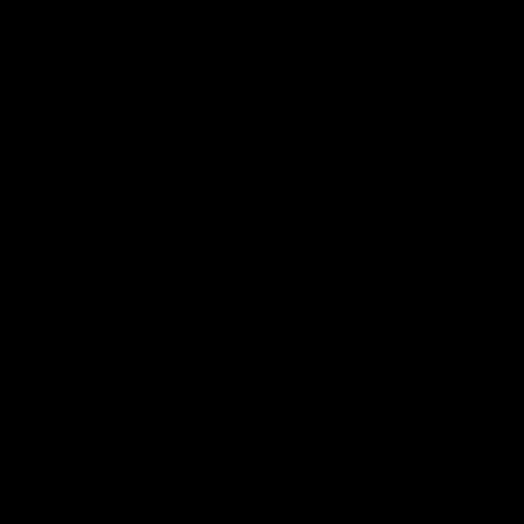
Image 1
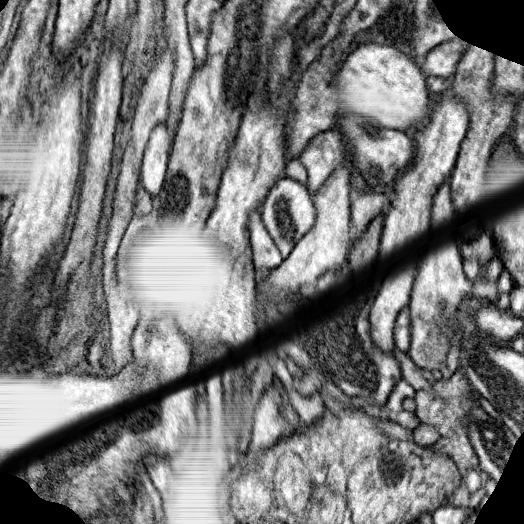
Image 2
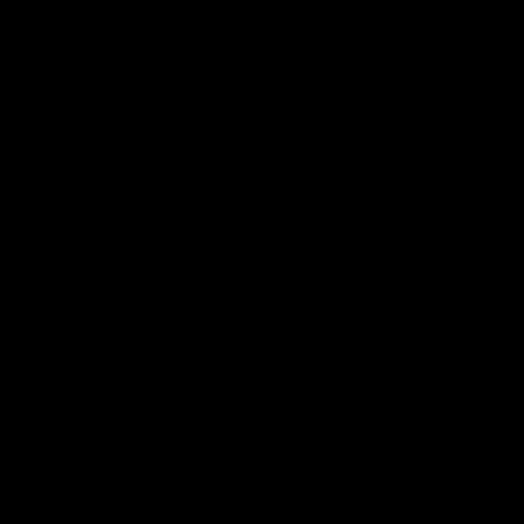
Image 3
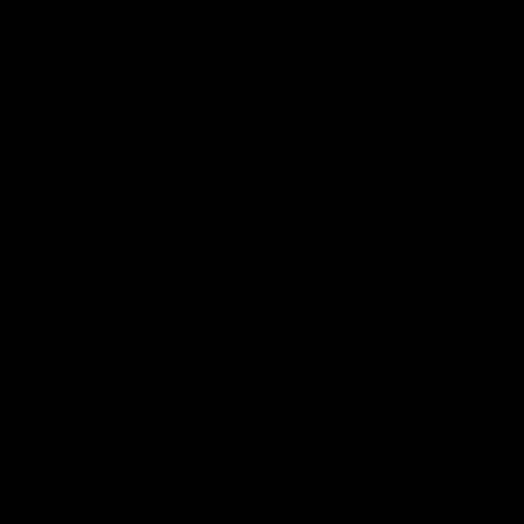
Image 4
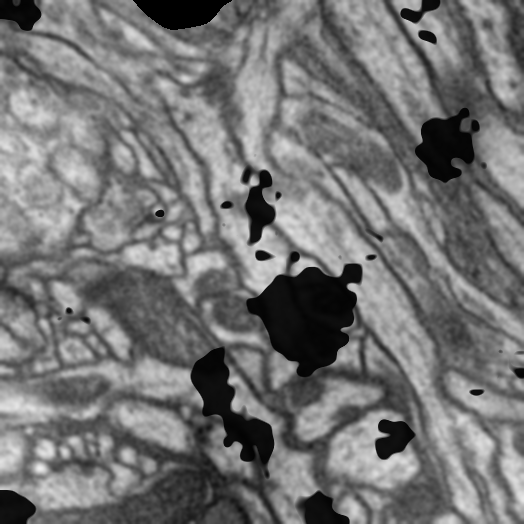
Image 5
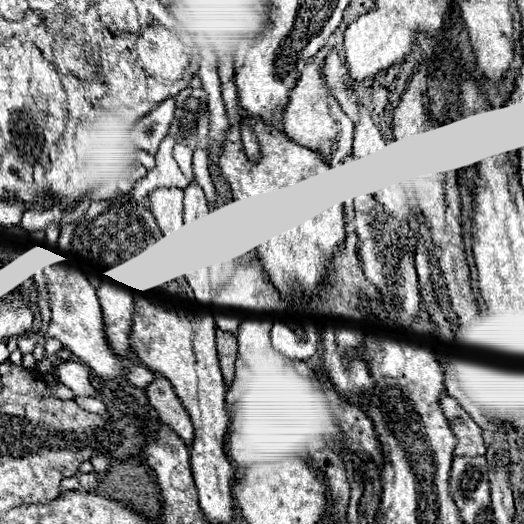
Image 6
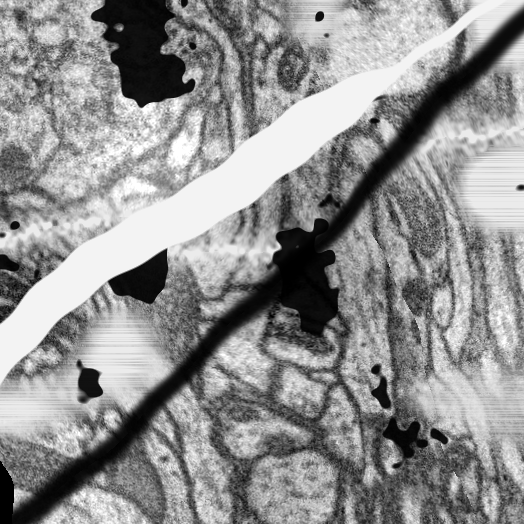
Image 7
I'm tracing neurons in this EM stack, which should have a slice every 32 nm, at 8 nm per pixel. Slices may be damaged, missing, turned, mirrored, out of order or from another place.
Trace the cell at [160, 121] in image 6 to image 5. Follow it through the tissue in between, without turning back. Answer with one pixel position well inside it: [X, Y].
[121, 155]

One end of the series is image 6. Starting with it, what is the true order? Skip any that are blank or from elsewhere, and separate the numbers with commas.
6, 2, 7, 5

